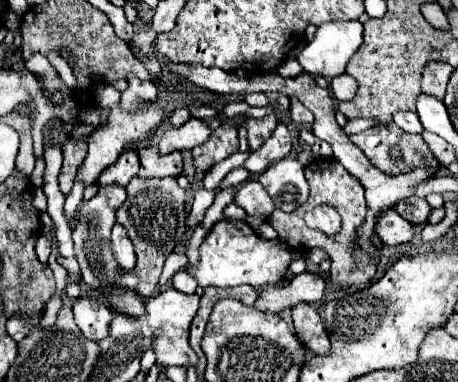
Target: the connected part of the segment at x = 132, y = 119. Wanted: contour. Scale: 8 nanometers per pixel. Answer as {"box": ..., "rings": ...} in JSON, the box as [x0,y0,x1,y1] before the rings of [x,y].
{"box":[80,101,166,185],"rings":[[[156,101],[156,103],[150,103],[142,109],[138,109],[136,113],[128,113],[128,111],[122,111],[120,105],[114,105],[110,109],[110,123],[102,129],[96,129],[92,135],[90,135],[90,143],[88,143],[88,155],[80,167],[80,177],[84,179],[86,185],[94,185],[98,175],[118,159],[118,155],[122,153],[124,147],[134,147],[140,139],[146,139],[150,133],[152,133],[152,127],[158,127],[158,123],[162,121],[164,113],[162,113],[162,107],[166,103],[164,101]]]}

